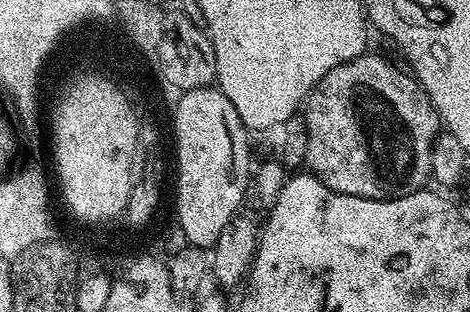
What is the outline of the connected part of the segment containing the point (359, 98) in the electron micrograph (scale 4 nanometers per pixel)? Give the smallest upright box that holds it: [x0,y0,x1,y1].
[304,53,442,199]

